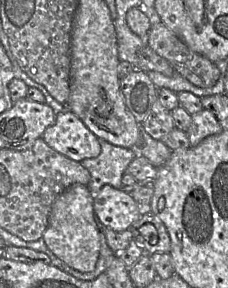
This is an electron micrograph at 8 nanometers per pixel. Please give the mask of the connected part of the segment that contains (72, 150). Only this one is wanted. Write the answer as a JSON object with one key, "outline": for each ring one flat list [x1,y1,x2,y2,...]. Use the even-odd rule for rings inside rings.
{"outline":[[69,109,56,115,54,124,45,129,41,138,55,151,78,162,95,158,101,152,99,138]]}

